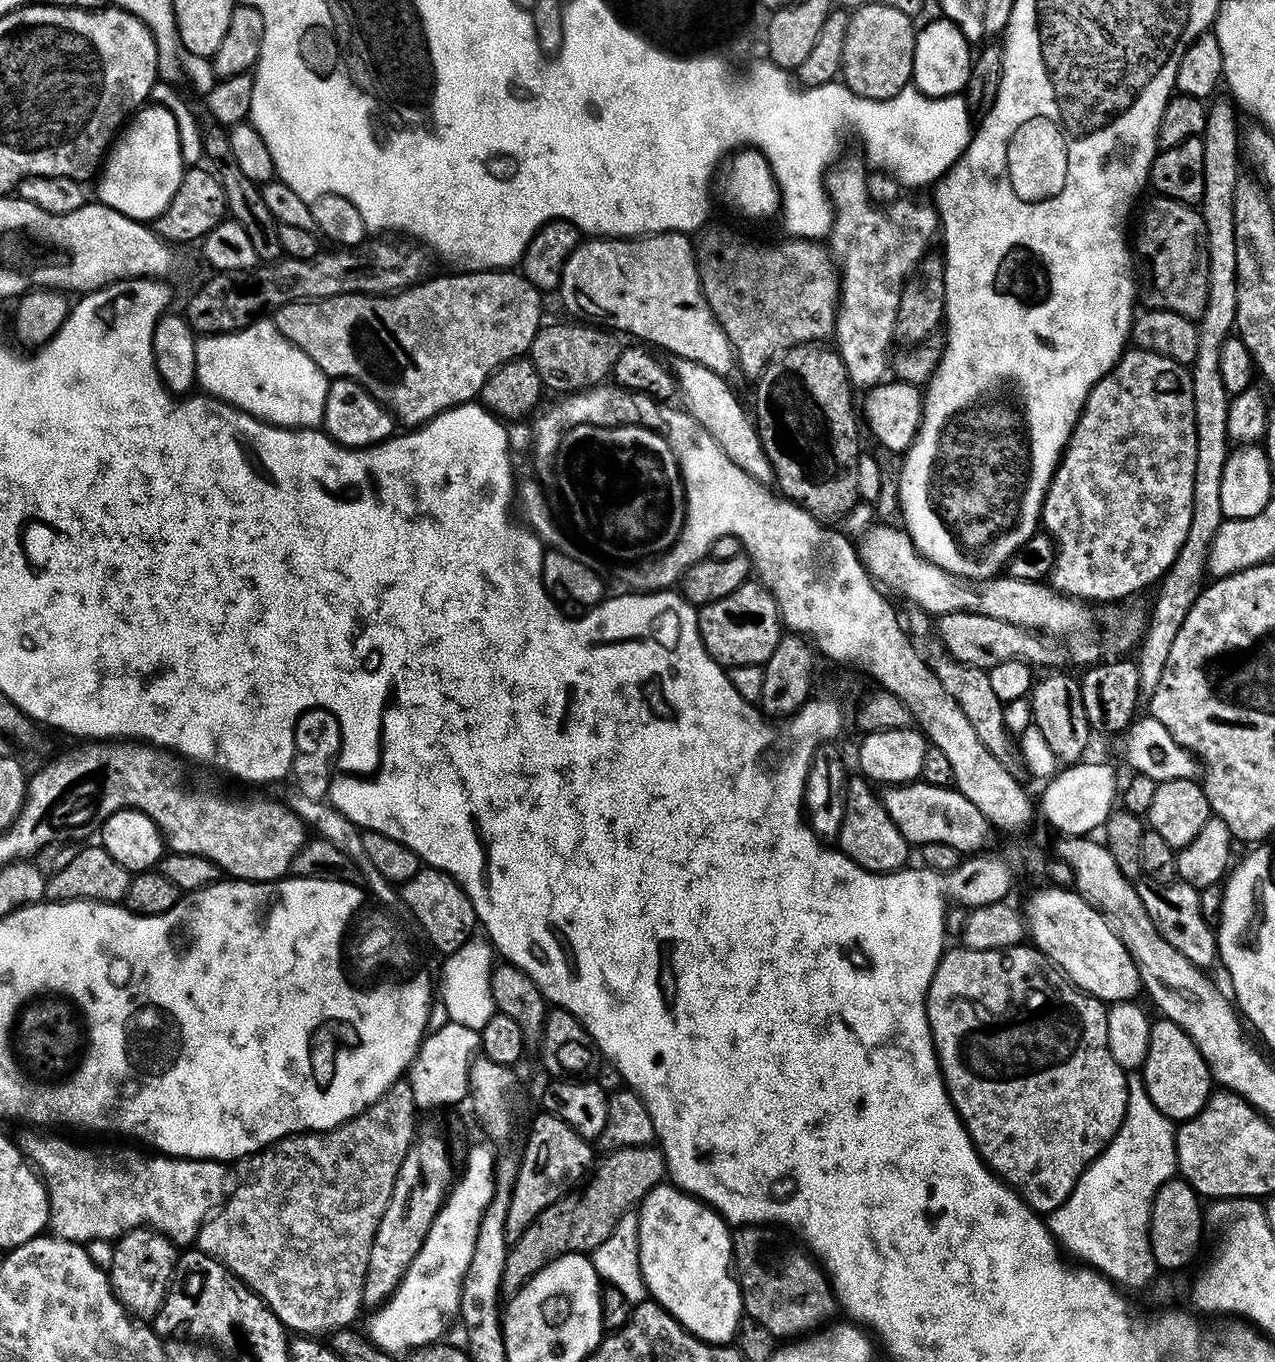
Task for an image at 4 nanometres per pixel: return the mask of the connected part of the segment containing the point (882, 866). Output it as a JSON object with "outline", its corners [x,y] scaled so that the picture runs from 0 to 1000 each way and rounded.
{"outline":[[[674,572],[664,573],[664,576],[665,595],[662,598],[662,606],[659,608],[657,615],[658,625],[666,628],[670,634],[676,636],[680,640],[691,642],[705,640],[711,635],[709,634],[711,633],[712,625],[714,625],[712,617],[699,602],[688,579],[680,572]]]}

